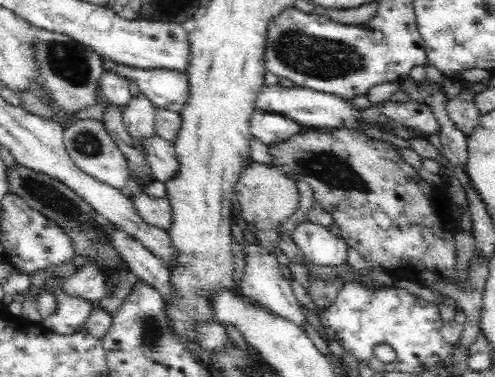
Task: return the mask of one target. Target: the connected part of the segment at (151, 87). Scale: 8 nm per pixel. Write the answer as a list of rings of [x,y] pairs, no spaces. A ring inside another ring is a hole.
[[[104,55],[101,58],[101,67],[104,73],[115,73],[115,75],[125,78],[127,81],[133,81],[153,106],[167,111],[174,111],[181,114],[184,107],[190,100],[190,83],[186,73],[173,69],[143,69],[141,67],[131,67],[117,63]]]

